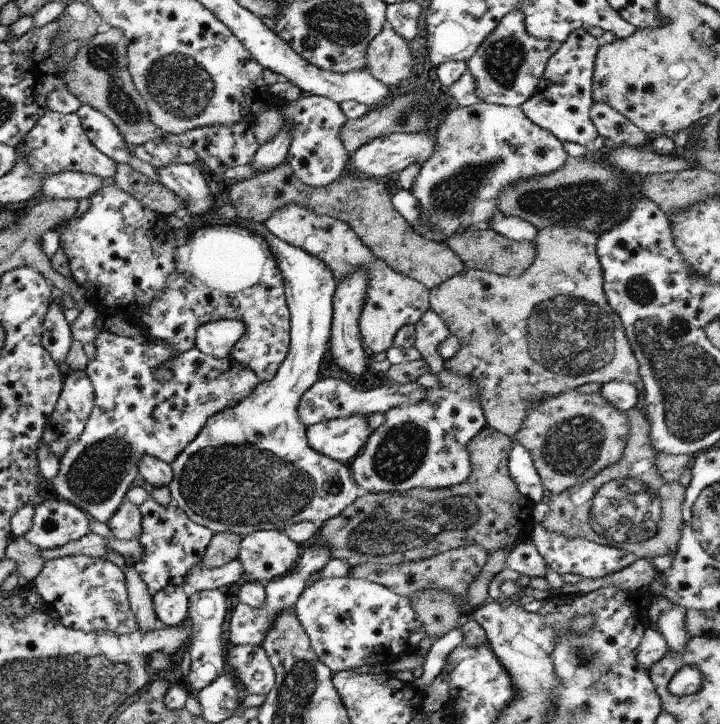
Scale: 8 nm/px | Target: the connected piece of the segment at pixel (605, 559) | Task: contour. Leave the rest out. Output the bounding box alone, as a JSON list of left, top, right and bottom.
[531,522,637,578]

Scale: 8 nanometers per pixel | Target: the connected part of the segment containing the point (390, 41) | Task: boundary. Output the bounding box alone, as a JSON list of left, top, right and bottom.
[367,26,414,87]

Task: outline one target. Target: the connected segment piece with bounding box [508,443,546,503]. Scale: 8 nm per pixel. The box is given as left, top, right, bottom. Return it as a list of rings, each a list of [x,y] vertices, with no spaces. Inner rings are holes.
[[[515,443],[509,452],[508,466],[510,476],[520,494],[534,503],[544,501],[545,488],[527,448]]]

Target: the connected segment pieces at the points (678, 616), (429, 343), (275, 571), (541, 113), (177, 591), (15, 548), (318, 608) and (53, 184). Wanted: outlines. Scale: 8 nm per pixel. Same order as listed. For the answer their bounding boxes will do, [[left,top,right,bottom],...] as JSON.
[[658,605,690,651],[415,309,451,375],[237,531,298,585],[520,29,609,153],[153,585,189,627],[5,537,46,582],[293,574,421,673],[42,171,113,199]]

